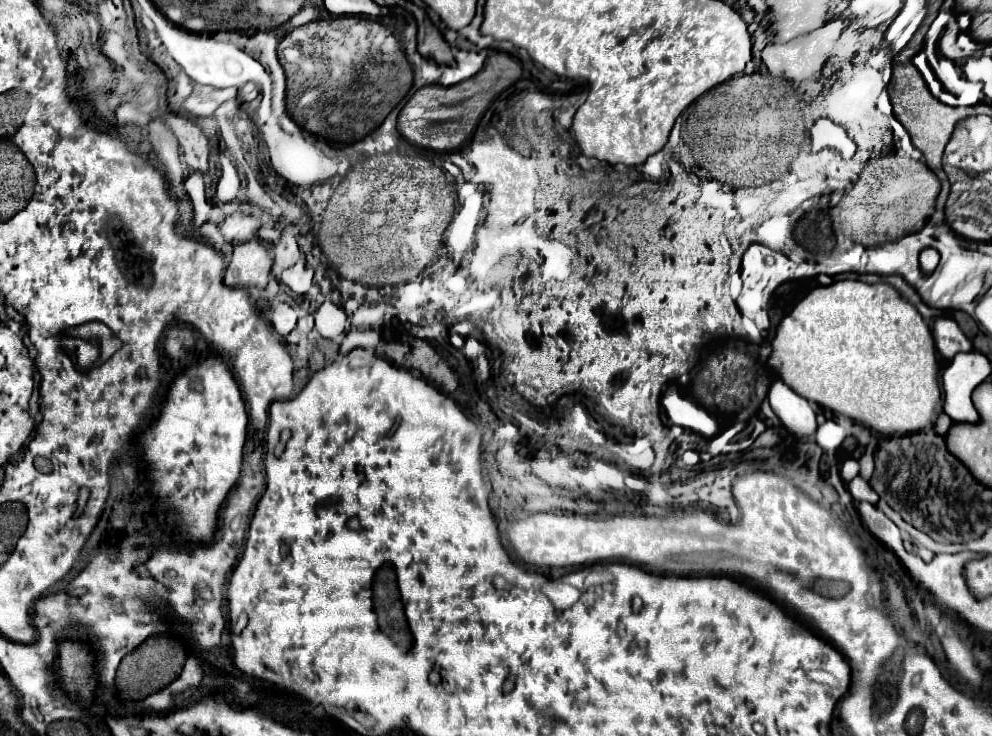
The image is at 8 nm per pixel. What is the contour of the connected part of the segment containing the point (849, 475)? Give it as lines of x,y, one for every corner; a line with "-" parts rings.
847,458
847,460
843,462
843,466
841,466
841,478
843,478
845,482
851,482
857,474
859,474
859,462
853,460
853,458

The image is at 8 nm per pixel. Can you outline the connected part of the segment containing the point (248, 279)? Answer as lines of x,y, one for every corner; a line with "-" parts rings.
259,238
239,244
235,246
231,262
227,266
225,284
239,288
249,288
249,286
265,288
269,282
271,264
273,260

